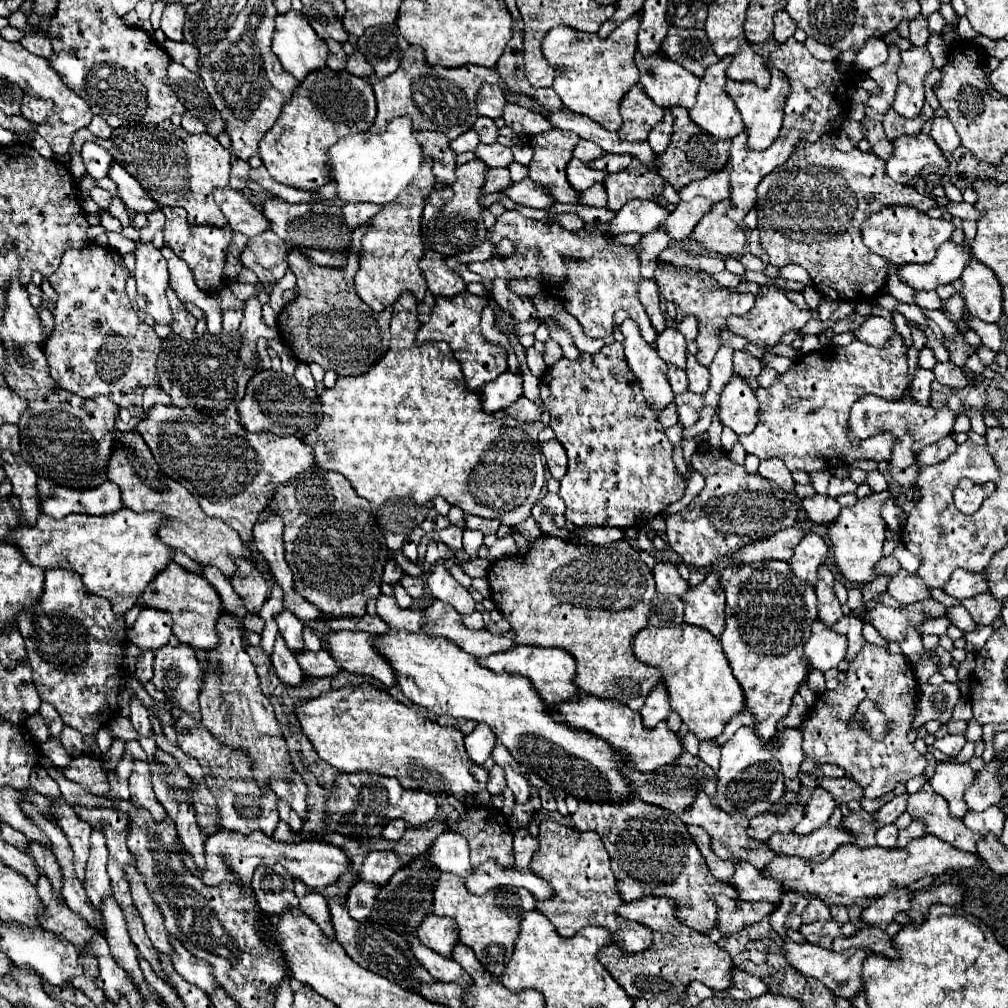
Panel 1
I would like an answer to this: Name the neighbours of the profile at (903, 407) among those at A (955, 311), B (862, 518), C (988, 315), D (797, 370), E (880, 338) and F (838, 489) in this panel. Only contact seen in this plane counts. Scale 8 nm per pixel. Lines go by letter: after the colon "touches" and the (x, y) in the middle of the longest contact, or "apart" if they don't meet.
A: apart
B: apart
C: apart
D: touches (863, 396)
E: apart
F: apart

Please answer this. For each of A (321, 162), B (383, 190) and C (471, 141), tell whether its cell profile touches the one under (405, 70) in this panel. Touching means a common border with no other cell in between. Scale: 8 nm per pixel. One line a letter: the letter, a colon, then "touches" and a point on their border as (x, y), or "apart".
A: touches (376, 107)
B: touches (393, 119)
C: touches (462, 133)

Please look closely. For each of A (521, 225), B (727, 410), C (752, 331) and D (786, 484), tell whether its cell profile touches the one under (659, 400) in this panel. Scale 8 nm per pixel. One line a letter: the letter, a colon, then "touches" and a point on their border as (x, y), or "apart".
A: touches (639, 330)
B: apart
C: apart
D: apart

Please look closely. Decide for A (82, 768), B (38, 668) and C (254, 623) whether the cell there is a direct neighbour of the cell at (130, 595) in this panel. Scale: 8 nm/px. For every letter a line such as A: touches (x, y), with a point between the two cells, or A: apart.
A: apart
B: touches (85, 588)
C: apart

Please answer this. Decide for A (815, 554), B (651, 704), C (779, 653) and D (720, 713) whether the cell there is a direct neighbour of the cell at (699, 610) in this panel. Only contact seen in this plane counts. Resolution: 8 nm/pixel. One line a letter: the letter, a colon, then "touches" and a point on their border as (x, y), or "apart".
A: apart
B: apart
C: touches (724, 603)
D: touches (702, 628)

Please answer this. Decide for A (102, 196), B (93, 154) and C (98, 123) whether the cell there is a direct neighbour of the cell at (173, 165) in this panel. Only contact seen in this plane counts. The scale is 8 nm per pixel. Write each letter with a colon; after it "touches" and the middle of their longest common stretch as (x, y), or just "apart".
A: apart
B: touches (99, 145)
C: touches (97, 135)

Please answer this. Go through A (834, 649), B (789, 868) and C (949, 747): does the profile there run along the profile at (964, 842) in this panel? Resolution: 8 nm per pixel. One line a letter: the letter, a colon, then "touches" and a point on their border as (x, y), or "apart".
A: apart
B: touches (950, 844)
C: apart

